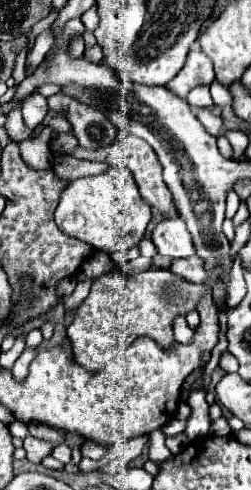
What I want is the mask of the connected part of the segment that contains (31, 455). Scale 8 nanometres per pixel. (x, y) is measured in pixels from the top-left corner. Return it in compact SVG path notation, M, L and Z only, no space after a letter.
M28 435L28 437L24 439L26 457L28 457L28 461L34 463L34 465L40 465L40 461L42 461L46 455L50 455L52 447L54 447L52 443L42 441L42 439L36 439L36 437L32 437L32 435Z

